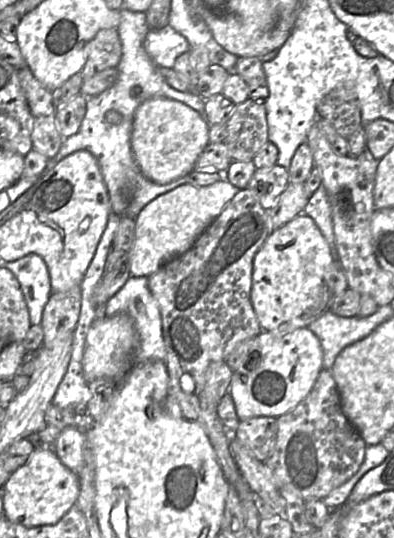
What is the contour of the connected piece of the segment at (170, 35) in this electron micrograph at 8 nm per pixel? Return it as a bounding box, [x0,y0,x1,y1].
[144,24,191,68]

